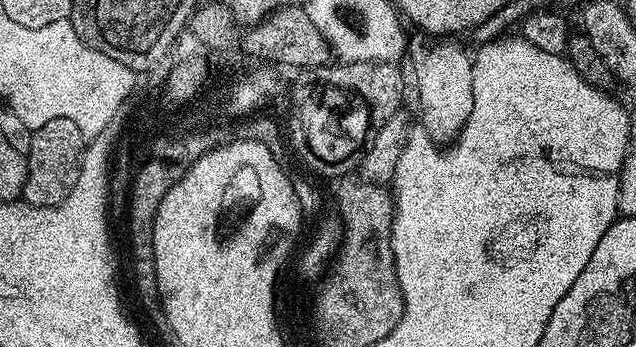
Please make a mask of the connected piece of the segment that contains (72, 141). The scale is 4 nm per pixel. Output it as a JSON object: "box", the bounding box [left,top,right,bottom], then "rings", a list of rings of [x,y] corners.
{"box":[21,117,84,207],"rings":[[[56,117],[48,125],[37,128],[30,139],[30,151],[25,152],[26,180],[21,198],[34,207],[55,207],[63,203],[82,174],[84,136],[76,121]]]}

